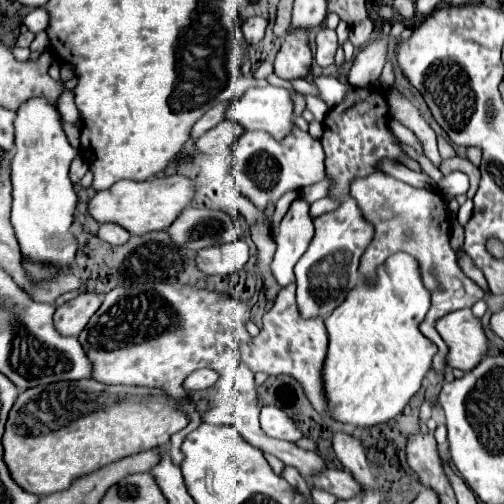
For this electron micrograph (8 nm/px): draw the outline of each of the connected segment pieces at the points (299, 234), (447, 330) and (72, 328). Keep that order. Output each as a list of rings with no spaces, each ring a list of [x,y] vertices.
[[[296,198],[290,204],[290,210],[280,222],[280,228],[276,234],[278,248],[270,264],[270,270],[282,288],[296,280],[294,266],[300,260],[300,256],[308,250],[308,244],[312,242],[312,236],[314,236],[314,224],[308,214],[308,208],[310,206],[302,198]]]
[[[464,308],[442,316],[434,324],[436,332],[448,342],[446,364],[464,372],[472,370],[482,356],[488,354],[488,338],[482,330],[480,320],[472,314],[471,308]]]
[[[80,294],[74,300],[62,304],[56,308],[54,312],[54,328],[62,334],[62,336],[78,336],[86,322],[90,320],[90,316],[100,308],[102,300],[98,294]]]

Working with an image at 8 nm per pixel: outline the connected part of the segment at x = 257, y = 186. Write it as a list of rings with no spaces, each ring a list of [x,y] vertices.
[[[296,126],[284,140],[274,140],[266,132],[244,132],[232,144],[232,154],[232,176],[236,186],[258,210],[274,208],[286,192],[300,190],[326,178],[325,154],[320,141]]]

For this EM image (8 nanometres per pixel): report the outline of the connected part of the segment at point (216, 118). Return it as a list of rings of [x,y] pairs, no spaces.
[[[226,102],[226,104],[218,104],[218,106],[210,108],[210,110],[208,110],[208,112],[194,124],[194,128],[192,128],[192,132],[190,132],[190,138],[196,140],[196,138],[200,138],[204,132],[208,132],[210,128],[214,128],[218,122],[222,122],[228,104],[230,104],[230,102]]]

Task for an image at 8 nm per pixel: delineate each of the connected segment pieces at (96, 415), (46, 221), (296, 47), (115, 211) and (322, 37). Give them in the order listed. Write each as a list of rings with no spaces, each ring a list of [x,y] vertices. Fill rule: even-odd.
[[[92,378],[74,382],[54,382],[48,386],[26,388],[20,392],[6,422],[6,432],[2,440],[4,462],[8,464],[8,472],[16,480],[16,484],[20,484],[20,488],[36,496],[46,496],[68,488],[76,476],[84,476],[136,452],[164,446],[166,442],[170,442],[170,436],[182,430],[186,424],[186,414],[176,410],[176,400],[168,400],[162,390],[108,386]]]
[[[44,98],[20,104],[14,118],[14,158],[12,158],[12,226],[24,256],[32,262],[50,262],[72,268],[78,242],[70,232],[76,208],[74,186],[68,178],[70,162],[78,150],[68,142],[62,128],[62,114]]]
[[[294,30],[286,36],[278,56],[276,56],[276,76],[284,80],[306,78],[312,66],[312,52],[308,48],[306,30]]]
[[[170,176],[170,178],[152,178],[144,182],[120,180],[112,184],[112,188],[96,192],[88,202],[88,214],[98,224],[120,224],[130,234],[148,234],[154,230],[166,230],[178,214],[190,204],[194,198],[194,184],[186,176]]]
[[[322,28],[316,34],[316,54],[314,54],[314,60],[320,66],[332,66],[334,64],[336,48],[338,48],[336,32],[334,30],[328,30],[328,28]]]

